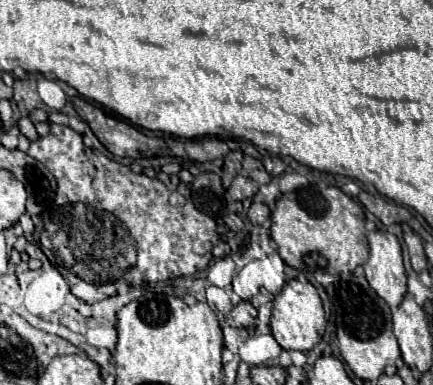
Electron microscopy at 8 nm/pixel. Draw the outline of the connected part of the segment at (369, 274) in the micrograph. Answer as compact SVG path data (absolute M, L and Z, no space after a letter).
M370 231L370 257L364 275L370 287L396 309L406 295L406 273L402 265L402 249L398 239L388 231Z

